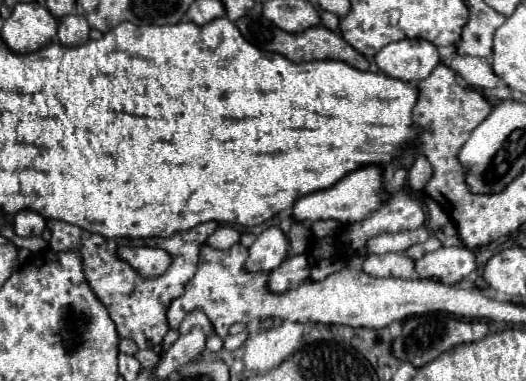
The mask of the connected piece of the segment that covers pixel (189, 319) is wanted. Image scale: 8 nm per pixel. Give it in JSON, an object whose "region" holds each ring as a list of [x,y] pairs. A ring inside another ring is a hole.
{"region":[[[190,311],[190,315],[186,315],[186,319],[182,319],[178,331],[180,331],[180,333],[186,333],[186,331],[190,331],[192,327],[202,327],[204,333],[208,333],[210,321],[208,321],[208,317],[206,317],[202,311]]]}

